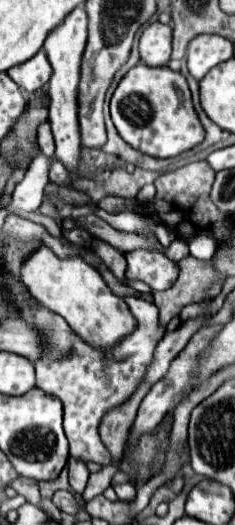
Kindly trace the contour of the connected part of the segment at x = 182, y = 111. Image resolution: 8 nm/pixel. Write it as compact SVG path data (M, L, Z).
M137 64L131 68L113 92L111 118L119 136L129 146L157 158L179 156L205 138L205 130L191 102L187 80L167 66Z

